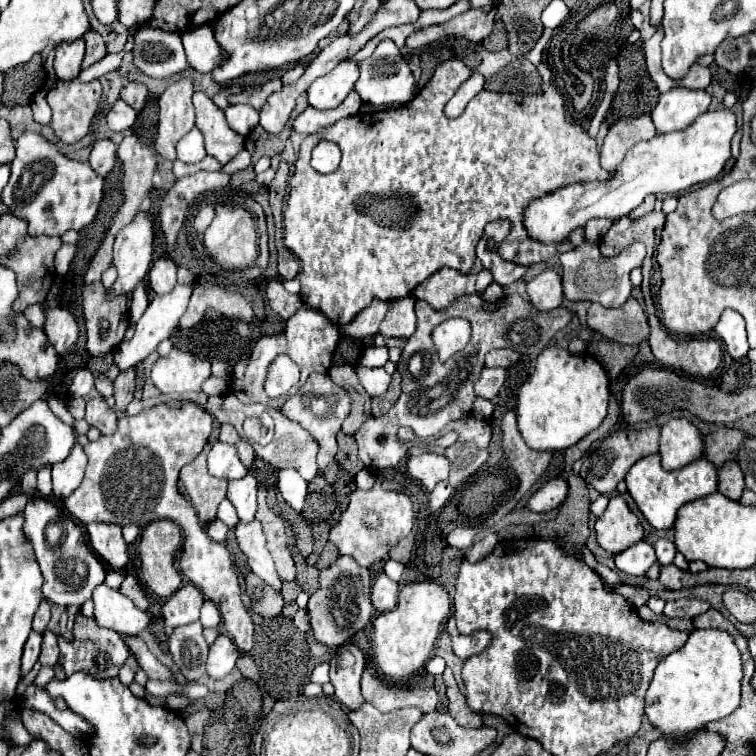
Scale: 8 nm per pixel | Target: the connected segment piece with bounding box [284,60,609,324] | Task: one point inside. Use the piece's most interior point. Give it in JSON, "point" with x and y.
{"point":[355,240]}

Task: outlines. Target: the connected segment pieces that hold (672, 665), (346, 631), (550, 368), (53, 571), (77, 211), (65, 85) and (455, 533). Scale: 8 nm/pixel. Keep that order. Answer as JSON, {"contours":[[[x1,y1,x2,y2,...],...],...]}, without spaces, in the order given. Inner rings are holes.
{"contours":[[[695,630,677,652,655,668,645,698,645,716,665,738,685,738,703,724,729,716,741,700,741,654,723,630]],[[339,556,329,568,319,574,319,590,311,594,307,610,311,614,311,628,315,638,329,648,345,644,355,632,365,628,373,614,371,604,371,576,369,570,359,566,351,556]],[[545,348,537,368,517,396,517,426,533,450,565,450,595,430,607,416,609,380,601,364,589,354,571,354,563,348]],[[45,498,29,500,23,510,23,516,23,534,33,546,35,560,43,574,43,596,59,606,81,608,87,600,91,600,95,586,103,584,107,576,105,564,87,546,83,530,73,520,63,516,63,512]],[[23,132,15,140,15,160,11,162,11,178,1,194,1,202,9,212,27,222,31,236,63,236,67,230,81,230,93,222,103,198,103,178,93,172,89,162,77,162,63,156,57,146,37,132]],[[79,80,59,82,47,94,47,102,53,110,51,128,55,136,65,144,73,144,89,130,91,118,101,102,101,84,99,80,87,84]],[[457,527,447,535,447,543,459,550,465,550,473,544,473,538,479,528]]]}

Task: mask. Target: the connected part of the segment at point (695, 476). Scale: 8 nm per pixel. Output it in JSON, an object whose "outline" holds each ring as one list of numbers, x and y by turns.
{"outline":[[653,454,653,456,645,456,639,462,635,462,631,466,631,470,627,472,625,482,627,482,629,494,637,502,637,506,643,512,643,516,647,518,647,522,657,530,669,530,669,528,673,528,675,518,677,518,677,510,683,504,693,502,703,496,709,496,717,490,717,470,709,460,699,458,679,470,667,472,661,468,659,456]]}

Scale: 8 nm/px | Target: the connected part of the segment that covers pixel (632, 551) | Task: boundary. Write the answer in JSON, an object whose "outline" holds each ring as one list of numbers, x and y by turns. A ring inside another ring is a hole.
{"outline":[[645,540,633,544,631,548,627,548,625,552,619,552,615,556,615,564,621,572,633,574,633,576,643,576,651,564,655,564,655,550,651,544,647,544]]}

